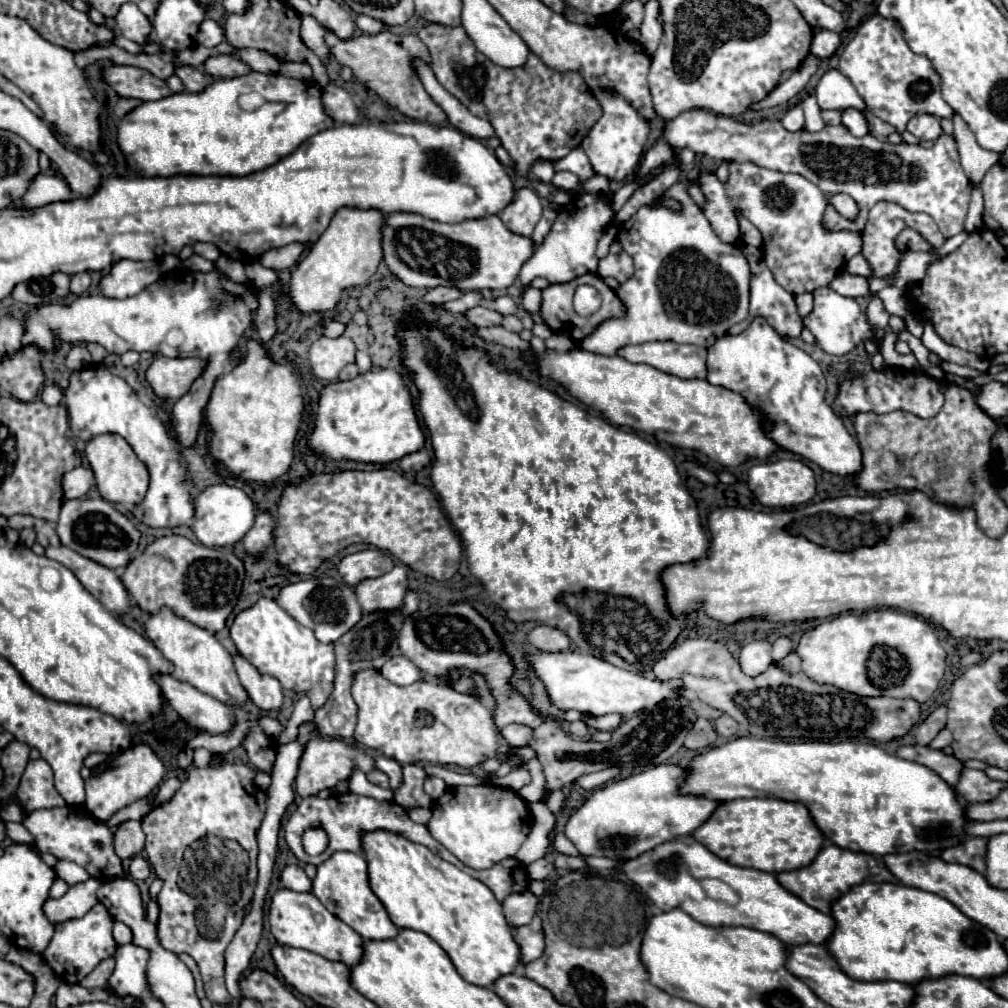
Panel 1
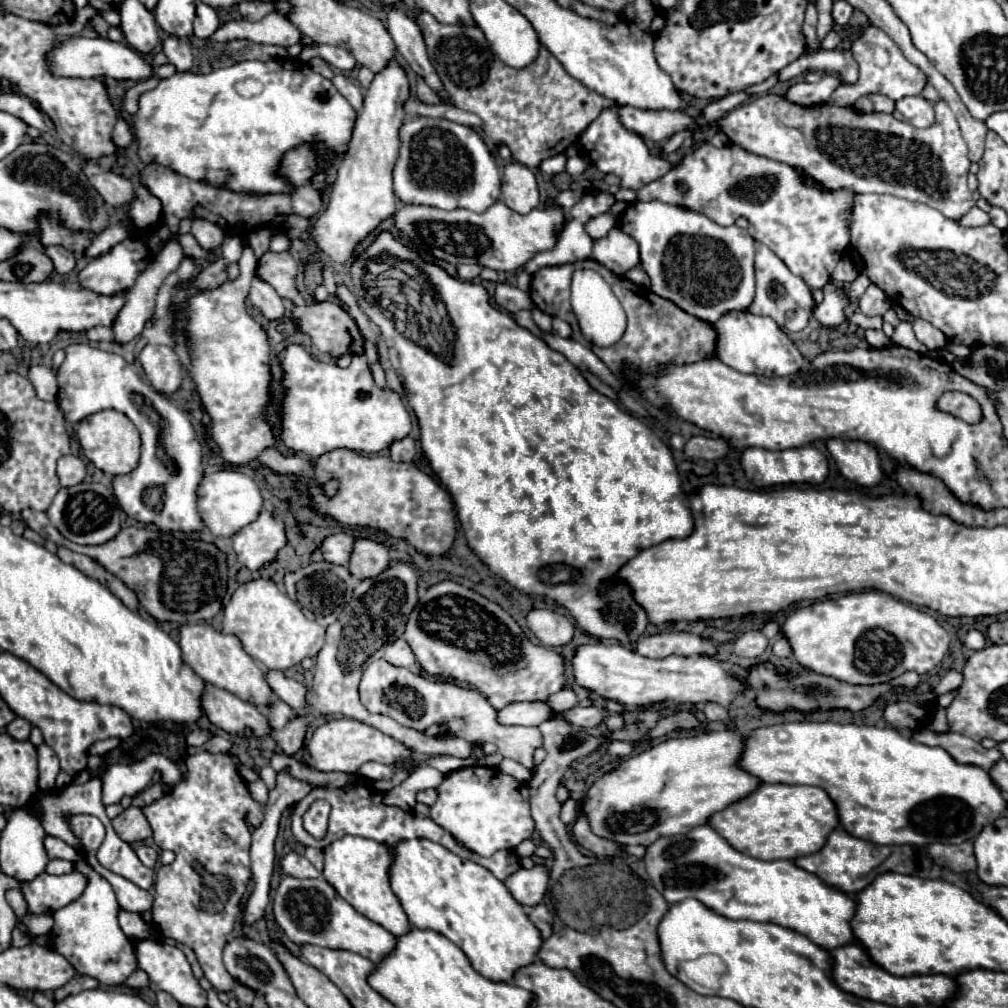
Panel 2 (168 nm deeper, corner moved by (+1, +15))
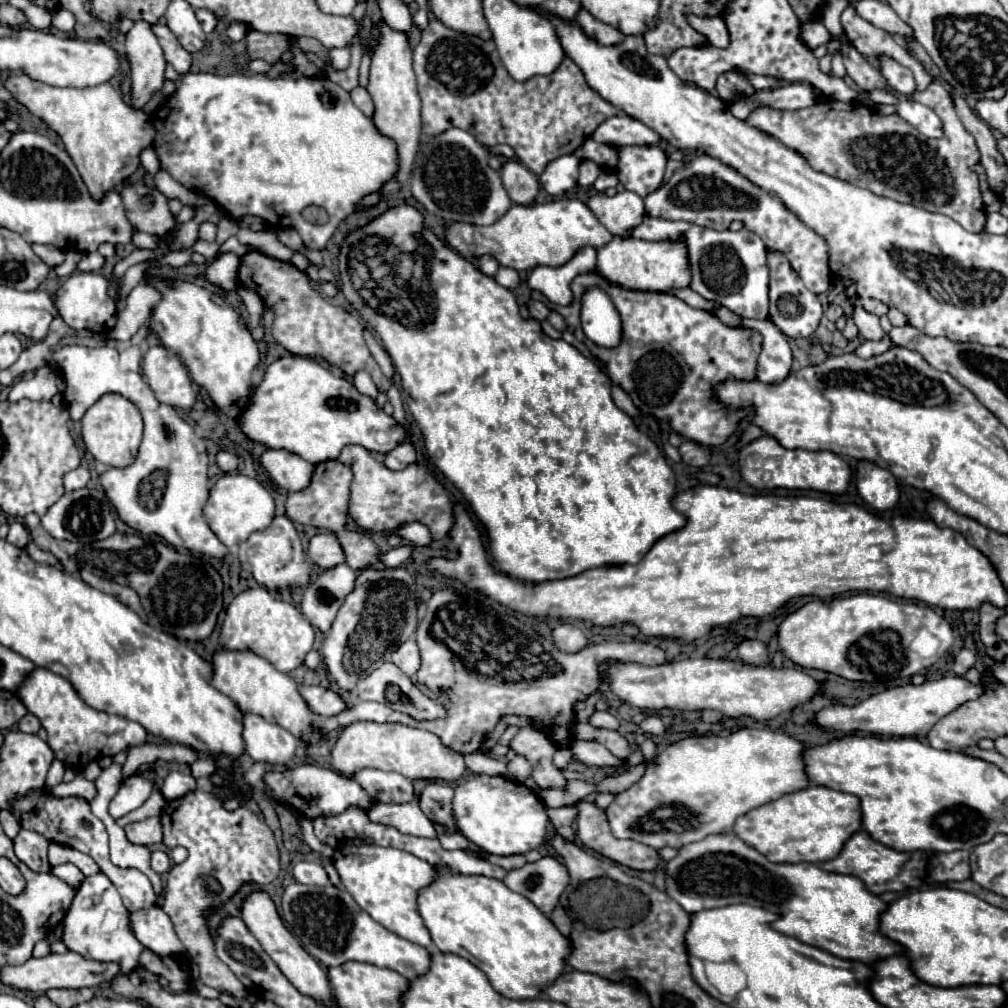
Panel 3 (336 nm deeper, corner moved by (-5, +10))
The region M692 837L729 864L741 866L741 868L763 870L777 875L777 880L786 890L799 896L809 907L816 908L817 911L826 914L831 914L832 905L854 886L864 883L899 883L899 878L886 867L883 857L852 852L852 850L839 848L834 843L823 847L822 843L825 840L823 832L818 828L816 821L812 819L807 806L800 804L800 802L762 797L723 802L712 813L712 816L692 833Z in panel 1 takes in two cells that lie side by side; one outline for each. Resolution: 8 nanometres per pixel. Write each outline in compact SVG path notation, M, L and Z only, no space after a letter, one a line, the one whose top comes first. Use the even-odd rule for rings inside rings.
M762 797L723 802L692 837L729 864L775 875L810 865L825 840L807 806Z
M834 843L820 849L810 865L805 868L782 872L777 875L777 880L786 890L804 900L804 903L808 904L809 907L816 908L817 911L826 914L831 914L832 905L854 886L864 883L899 883L899 878L894 876L886 867L883 857L852 852L852 850L839 848Z

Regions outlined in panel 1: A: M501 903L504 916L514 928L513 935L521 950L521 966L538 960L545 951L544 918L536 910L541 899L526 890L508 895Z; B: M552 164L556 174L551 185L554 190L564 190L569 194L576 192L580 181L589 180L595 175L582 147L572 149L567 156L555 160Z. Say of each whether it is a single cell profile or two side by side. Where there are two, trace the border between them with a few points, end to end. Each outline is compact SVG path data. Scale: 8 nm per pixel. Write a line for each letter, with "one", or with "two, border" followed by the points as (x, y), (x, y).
A: two, border (538, 913), (528, 923), (519, 925), (514, 929)
B: two, border (556, 171), (571, 171), (580, 180)

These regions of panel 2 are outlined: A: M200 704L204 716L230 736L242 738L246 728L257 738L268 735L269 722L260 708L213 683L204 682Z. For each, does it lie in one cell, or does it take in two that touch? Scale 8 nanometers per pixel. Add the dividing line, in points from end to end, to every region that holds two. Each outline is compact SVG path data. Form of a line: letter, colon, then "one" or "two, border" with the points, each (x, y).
A: one

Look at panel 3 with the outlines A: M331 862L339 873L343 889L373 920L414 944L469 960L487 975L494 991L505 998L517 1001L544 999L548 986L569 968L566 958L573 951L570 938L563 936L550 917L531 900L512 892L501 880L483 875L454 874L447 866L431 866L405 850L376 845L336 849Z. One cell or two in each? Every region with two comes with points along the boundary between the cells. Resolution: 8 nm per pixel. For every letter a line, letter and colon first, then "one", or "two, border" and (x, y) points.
A: two, border (436, 867), (436, 878), (422, 889), (416, 898), (418, 912), (428, 929), (435, 947)

